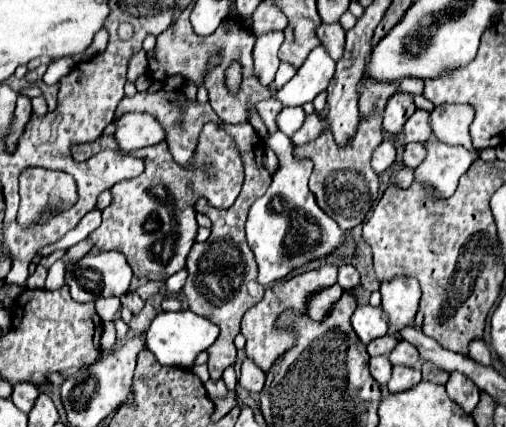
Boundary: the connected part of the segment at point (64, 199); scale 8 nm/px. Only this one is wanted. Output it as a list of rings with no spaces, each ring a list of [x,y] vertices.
[[[27,168],[19,177],[21,196],[17,221],[31,226],[39,220],[41,210],[67,210],[77,202],[77,186],[71,175],[45,168]]]

